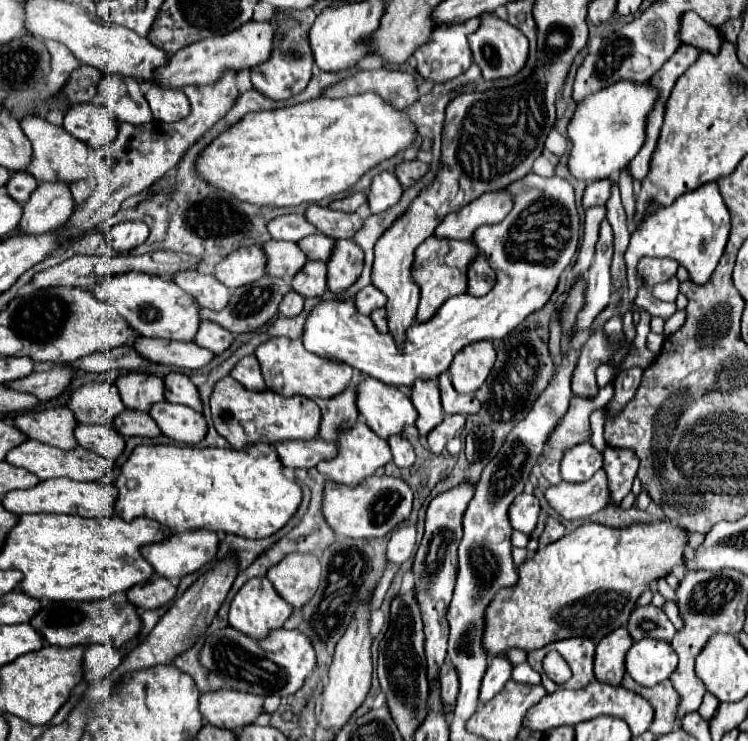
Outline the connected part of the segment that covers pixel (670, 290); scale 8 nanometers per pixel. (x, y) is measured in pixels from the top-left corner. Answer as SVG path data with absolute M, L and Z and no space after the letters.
M674 277L674 279L670 279L670 281L662 283L662 285L656 285L652 289L652 295L656 299L660 299L660 301L676 301L676 295L678 295L678 279Z

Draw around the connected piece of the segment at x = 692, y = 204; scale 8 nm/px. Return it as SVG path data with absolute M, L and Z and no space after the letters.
M706 183L694 191L680 195L670 207L654 211L642 225L632 233L628 251L626 251L626 273L628 273L627 298L632 305L636 299L636 265L642 257L668 257L676 259L678 265L686 267L690 281L696 285L704 285L718 261L720 261L727 241L730 227L730 213L722 201L716 183Z

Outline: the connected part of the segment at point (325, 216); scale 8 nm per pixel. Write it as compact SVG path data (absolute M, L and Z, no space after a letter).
M310 205L306 211L306 219L324 235L332 239L352 239L354 233L364 225L364 219L356 213L332 211L328 207Z

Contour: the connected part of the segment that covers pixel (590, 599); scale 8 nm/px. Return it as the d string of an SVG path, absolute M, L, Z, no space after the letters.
M662 519L662 521L656 521L656 523L632 523L628 527L620 527L620 529L614 529L614 527L606 527L606 525L600 525L600 523L584 523L580 525L578 529L566 533L562 539L558 539L556 543L548 545L548 547L542 547L536 551L536 555L528 561L524 561L520 567L518 567L518 583L514 587L508 587L508 589L500 589L496 593L496 597L492 599L488 611L486 611L486 631L484 631L484 647L486 651L494 657L496 653L504 653L508 649L514 649L514 647L520 647L524 651L534 651L534 649L540 649L552 641L560 641L560 639L568 639L568 637L588 637L588 639L594 639L594 641L600 641L602 637L606 637L608 633L616 631L618 627L622 627L630 613L632 613L632 607L636 607L636 601L638 597L644 593L644 589L656 581L656 579L662 579L666 577L674 567L678 565L684 565L684 551L686 551L686 545L688 545L688 531L674 525L672 521L668 519Z

